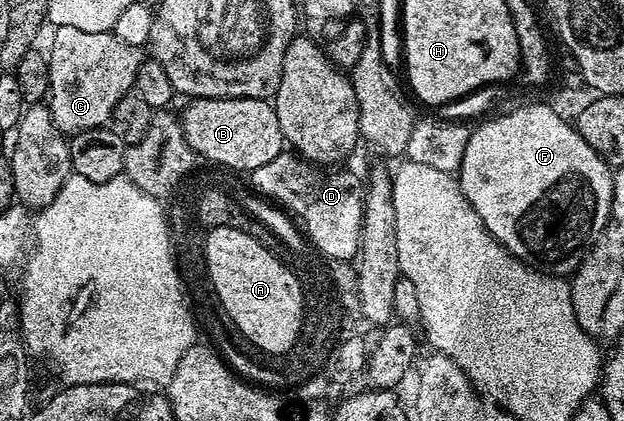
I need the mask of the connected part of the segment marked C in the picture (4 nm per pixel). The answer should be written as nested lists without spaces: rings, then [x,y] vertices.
[[[72,27],[54,28],[51,51],[47,55],[49,65],[49,106],[57,129],[70,137],[79,131],[105,127],[111,123],[111,114],[121,97],[132,94],[135,74],[141,62],[140,48],[125,45],[114,33],[85,33]]]

